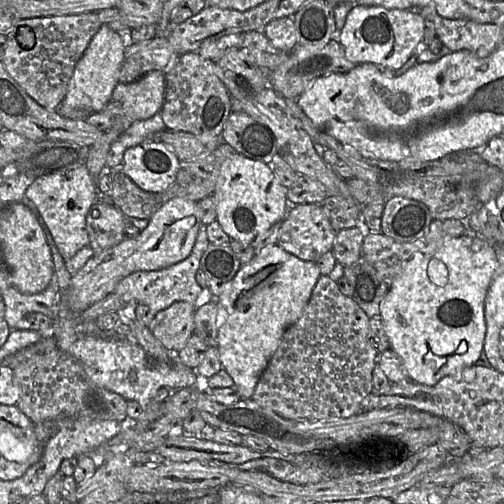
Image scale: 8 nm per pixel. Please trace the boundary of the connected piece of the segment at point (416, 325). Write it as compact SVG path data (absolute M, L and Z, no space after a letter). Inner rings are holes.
M465 234L448 239L438 250L431 254L415 255L390 283L387 293L380 303L380 317L383 320L385 332L390 341L390 348L401 357L407 372L407 377L411 381L433 386L446 376L460 375L466 367L475 365L479 360L484 351L484 340L487 329L485 320L485 298L497 268L495 245L496 244L492 244L483 237L474 234Z

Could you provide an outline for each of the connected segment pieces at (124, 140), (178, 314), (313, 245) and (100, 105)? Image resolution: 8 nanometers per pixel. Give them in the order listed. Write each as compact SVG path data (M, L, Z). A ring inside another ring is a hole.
M160 113L154 116L133 122L120 136L116 139L109 149L106 158L105 168L109 169L115 165L123 163L124 152L145 140L153 140L152 137L166 129Z
M175 302L155 315L149 329L167 350L180 352L194 333L195 310L194 304Z
M317 203L292 205L282 221L277 244L285 251L304 260L317 262L327 251L333 249L337 232L332 228L322 206Z
M102 25L77 62L62 104L90 112L101 112L111 101L112 92L119 83L125 48L121 35Z

